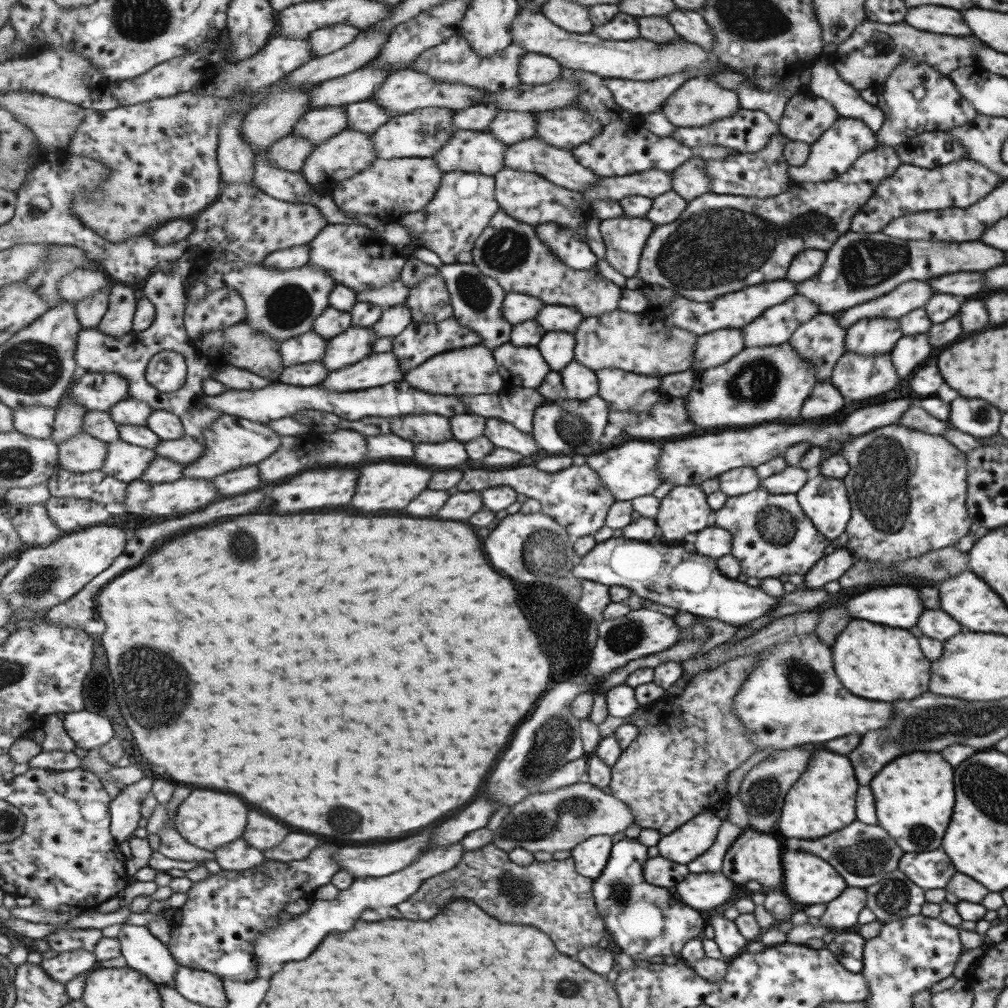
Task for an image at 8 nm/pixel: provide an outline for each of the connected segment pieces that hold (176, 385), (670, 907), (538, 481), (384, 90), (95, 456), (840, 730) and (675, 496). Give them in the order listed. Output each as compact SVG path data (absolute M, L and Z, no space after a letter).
M163 351L156 354L148 364L147 380L160 391L179 390L188 377L187 359L175 351Z
M624 837L614 844L604 873L595 880L596 905L604 915L608 932L625 954L635 960L651 960L655 956L679 958L685 944L701 936L705 922L700 910L690 907L667 888L646 881L647 850L637 838Z
M567 455L543 458L535 466L504 468L501 470L467 470L465 482L459 484L461 492L487 490L493 486L512 486L517 493L542 503L542 511L563 525L571 539L597 534L609 516L615 496L603 484L601 476L586 464L573 466L573 458Z
M400 70L390 74L388 79L375 90L372 100L378 100L378 103L392 114L403 115L411 114L417 109L427 109L429 107L441 107L453 109L455 112L459 109L469 108L479 104L480 98L491 93L489 90L481 90L462 82L439 82L432 76L424 72L411 70Z
M83 431L60 445L60 469L75 473L103 470L108 443Z
M814 632L803 636L788 636L785 640L776 642L752 656L757 657L758 662L754 664L754 669L747 675L738 694L734 696L733 712L744 724L754 751L762 751L764 748L785 750L819 742L827 744L827 740L845 734L861 736L869 730L883 728L891 722L893 706L889 702L869 702L865 698L857 698L839 684L835 672L831 672L833 666L830 648L827 648Z
M675 486L661 499L656 518L662 531L661 541L683 541L687 534L707 528L709 505L701 486Z

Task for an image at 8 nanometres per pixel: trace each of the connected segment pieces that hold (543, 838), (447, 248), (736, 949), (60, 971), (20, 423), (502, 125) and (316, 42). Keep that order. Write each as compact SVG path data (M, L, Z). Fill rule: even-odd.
M585 781L552 791L535 792L514 805L499 828L495 829L494 843L507 852L517 847L532 853L539 850L551 853L572 851L589 837L601 834L615 836L636 823L636 814L626 802Z
M453 171L444 173L442 185L423 210L418 213L409 213L398 218L401 224L408 226L412 238L418 248L428 248L436 252L445 263L473 263L473 249L476 248L477 239L484 233L500 210L500 202L496 199L496 177L479 172Z
M713 909L706 921L714 930L714 943L724 959L730 960L745 950L748 940L737 930L734 921L722 917L721 909Z
M75 950L61 953L49 960L45 959L42 966L49 976L66 985L79 974L95 968L95 964L98 964L95 952Z
M22 406L14 409L16 430L34 436L49 438L55 429L57 410L48 406Z
M500 110L487 132L497 136L497 139L501 139L505 144L513 145L533 139L537 134L537 128L539 120L535 112Z
M349 24L332 25L317 31L308 41L313 56L317 58L345 49L345 46L355 41L362 32L363 30Z

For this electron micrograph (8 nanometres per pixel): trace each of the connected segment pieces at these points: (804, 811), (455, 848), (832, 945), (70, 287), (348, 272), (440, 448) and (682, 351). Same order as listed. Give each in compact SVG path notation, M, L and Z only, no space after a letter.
M828 750L813 751L803 774L785 794L783 810L780 810L777 821L779 832L785 838L819 838L847 826L855 820L855 790L857 782L853 768L845 756Z
M462 843L437 847L424 853L409 868L400 870L399 874L391 874L389 878L363 878L359 877L353 886L341 891L339 898L333 902L313 899L310 907L299 916L290 917L280 925L264 930L255 939L255 956L259 966L271 966L275 962L291 962L291 960L305 960L317 950L321 940L333 930L351 930L355 922L361 918L363 910L367 908L381 908L381 906L397 906L401 902L407 902L426 880L442 872L455 868L463 858L464 846Z
M838 932L826 944L826 950L835 957L837 962L849 973L858 974L863 970L863 943L865 939L857 933Z
M78 268L61 279L60 293L65 300L78 303L104 290L107 283L109 279L104 272Z
M330 224L310 242L310 264L317 269L329 271L341 284L365 292L383 288L402 278L407 255L400 247L387 244L384 235L365 224Z
M457 440L441 442L441 444L417 444L417 462L427 466L441 466L441 468L455 468L463 466L469 460L465 444Z
M621 309L596 317L586 317L575 335L577 339L575 359L583 366L594 371L613 368L658 377L689 370L693 364L697 344L697 336L687 330L675 326L659 328L659 320L647 324L647 317L643 316L643 313L625 312Z

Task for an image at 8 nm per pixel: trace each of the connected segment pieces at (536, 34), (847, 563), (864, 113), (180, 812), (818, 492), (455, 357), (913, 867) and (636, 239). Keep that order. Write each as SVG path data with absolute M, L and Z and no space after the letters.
M523 10L513 24L513 44L521 44L527 52L541 54L557 60L566 70L587 71L601 75L605 79L621 77L636 81L651 82L665 76L679 74L687 70L704 68L708 58L701 45L689 41L678 43L658 43L643 37L633 40L610 41L593 35L581 35L565 31L551 22L540 12Z
M836 547L805 572L801 588L821 589L827 582L837 580L854 562L854 556L847 549Z
M819 57L810 65L810 77L805 87L813 95L826 100L839 117L863 122L874 134L884 124L884 114L875 104L859 97L859 91L839 78L837 71Z
M195 790L181 806L176 808L175 814L177 830L191 844L211 852L239 840L245 834L247 820L249 820L249 808L241 798L219 794L213 790Z
M819 473L807 480L795 497L803 514L825 539L835 541L845 531L851 506L842 480Z
M483 346L439 354L437 358L431 358L419 368L411 370L405 380L419 390L429 390L431 394L493 394L505 386L505 380L497 370L493 352Z
M944 850L903 853L898 869L923 890L943 888L955 872Z
M612 218L602 221L600 232L606 246L605 260L627 278L639 274L644 246L657 224L648 218Z

